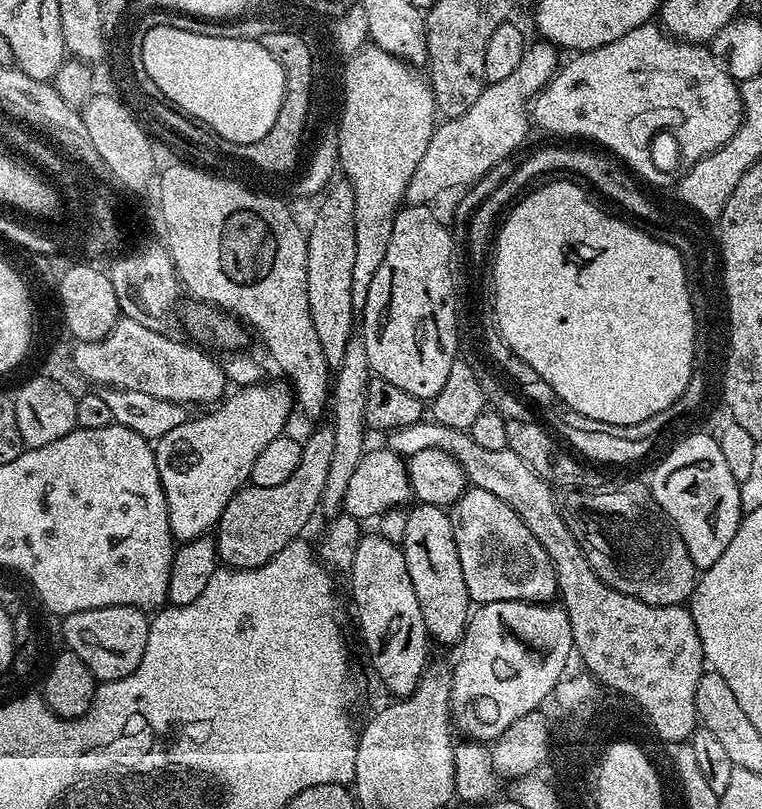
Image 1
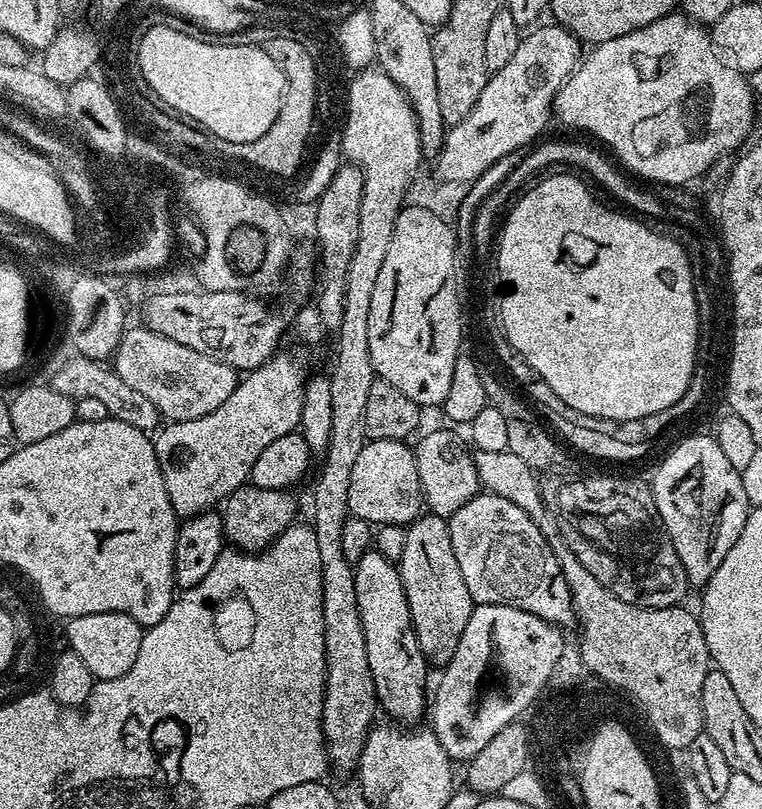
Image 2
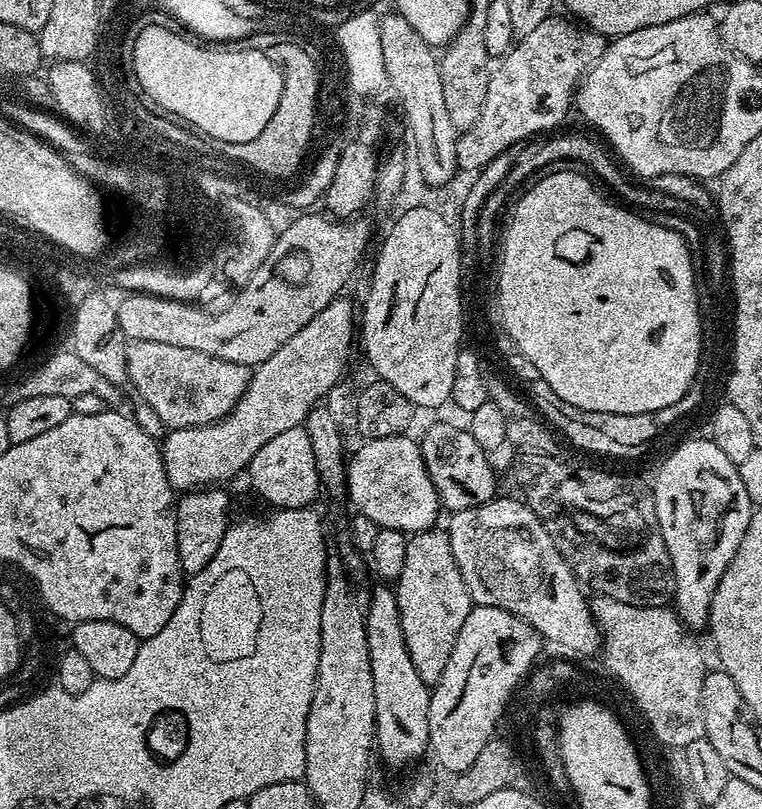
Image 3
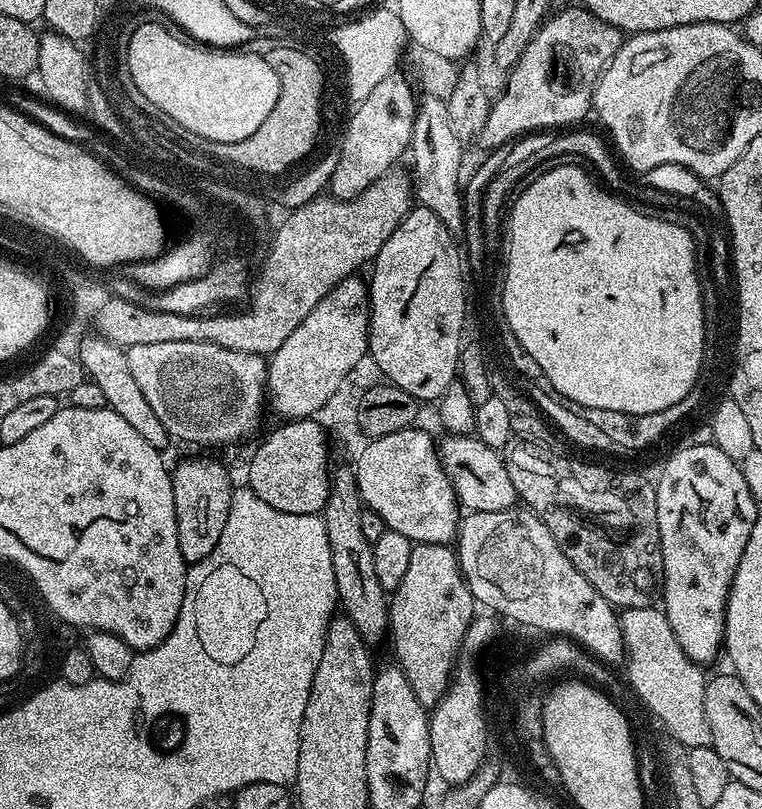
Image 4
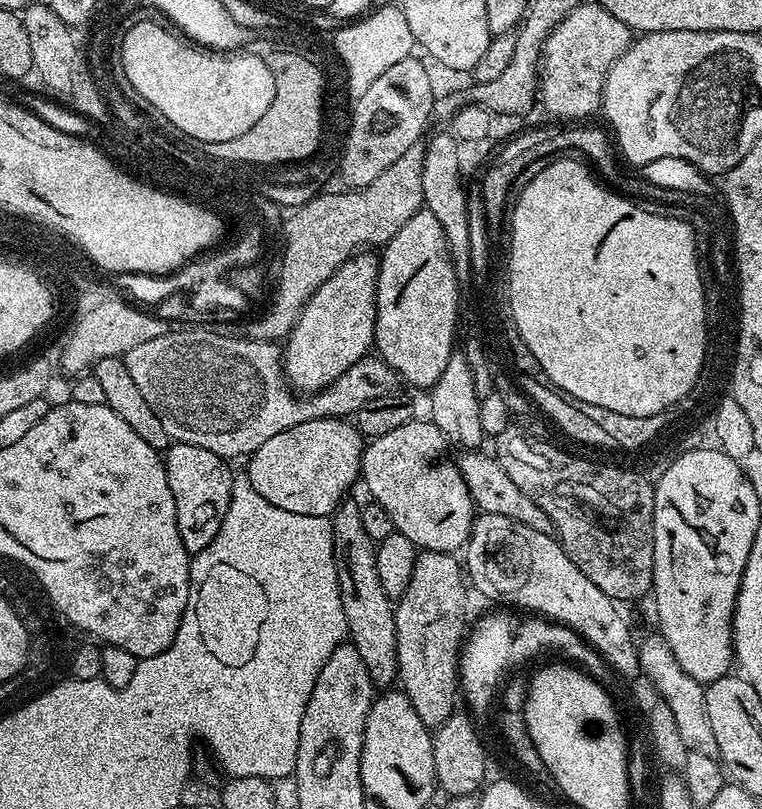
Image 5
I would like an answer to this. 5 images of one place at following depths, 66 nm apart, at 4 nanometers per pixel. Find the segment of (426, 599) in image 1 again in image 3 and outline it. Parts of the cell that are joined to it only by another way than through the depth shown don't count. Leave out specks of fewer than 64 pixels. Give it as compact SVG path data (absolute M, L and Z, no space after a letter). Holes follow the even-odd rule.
M433 528L413 533L407 542L405 565L394 582L407 653L424 684L437 683L454 649L456 636L474 607L472 596L454 559L447 531Z

